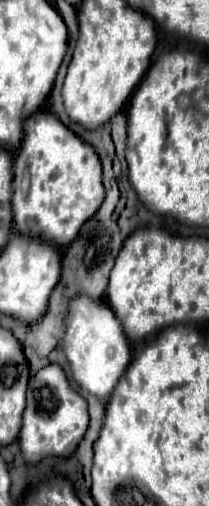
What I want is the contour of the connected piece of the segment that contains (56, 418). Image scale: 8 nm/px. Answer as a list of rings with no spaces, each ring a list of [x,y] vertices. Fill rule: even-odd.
[[[48,364],[36,376],[30,378],[30,388],[26,394],[26,410],[22,416],[22,430],[18,436],[22,454],[26,462],[38,462],[44,456],[70,456],[82,440],[88,428],[88,404],[70,386],[62,366]]]

